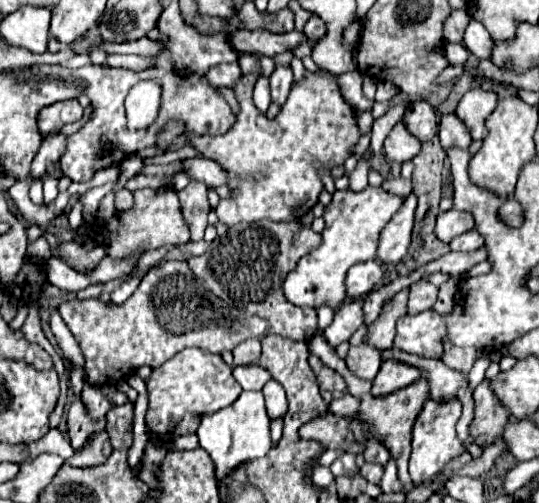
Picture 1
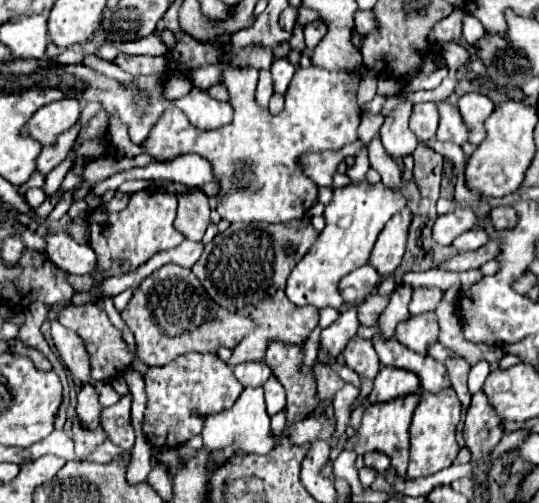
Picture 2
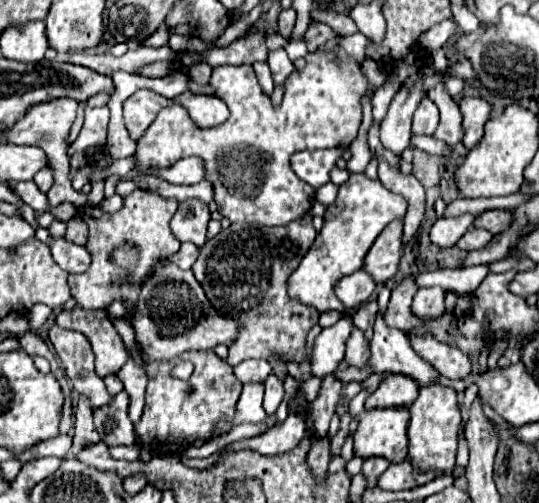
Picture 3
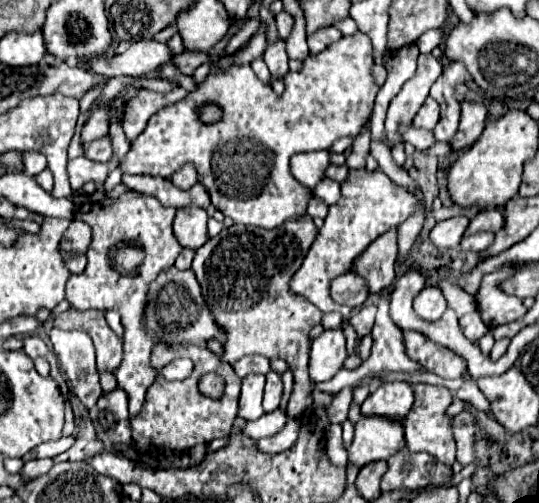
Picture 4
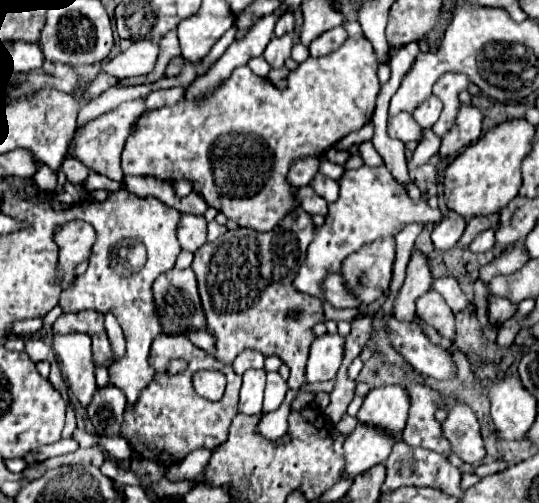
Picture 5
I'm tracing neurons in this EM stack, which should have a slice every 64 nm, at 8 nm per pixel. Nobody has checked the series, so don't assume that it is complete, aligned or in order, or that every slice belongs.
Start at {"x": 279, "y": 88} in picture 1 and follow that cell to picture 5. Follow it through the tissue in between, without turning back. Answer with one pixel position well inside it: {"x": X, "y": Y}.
{"x": 279, "y": 50}

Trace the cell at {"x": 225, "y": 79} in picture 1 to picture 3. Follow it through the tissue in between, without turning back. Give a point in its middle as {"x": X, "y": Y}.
{"x": 201, "y": 73}

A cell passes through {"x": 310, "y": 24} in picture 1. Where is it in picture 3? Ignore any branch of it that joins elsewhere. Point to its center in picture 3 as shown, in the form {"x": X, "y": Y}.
{"x": 318, "y": 35}

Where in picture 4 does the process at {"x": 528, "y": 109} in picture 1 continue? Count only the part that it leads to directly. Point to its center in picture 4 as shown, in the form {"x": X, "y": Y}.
{"x": 490, "y": 172}

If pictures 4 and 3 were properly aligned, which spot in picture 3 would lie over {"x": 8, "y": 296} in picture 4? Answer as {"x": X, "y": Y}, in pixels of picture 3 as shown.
{"x": 8, "y": 296}

